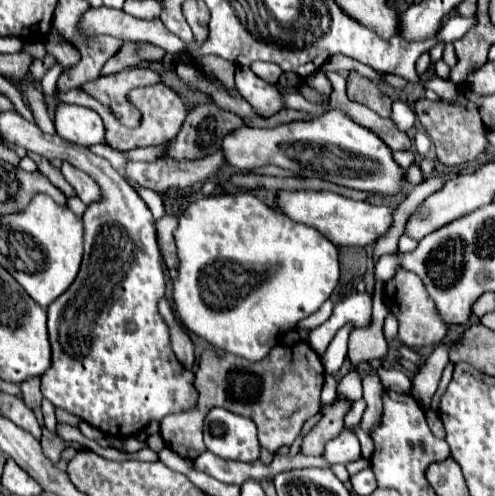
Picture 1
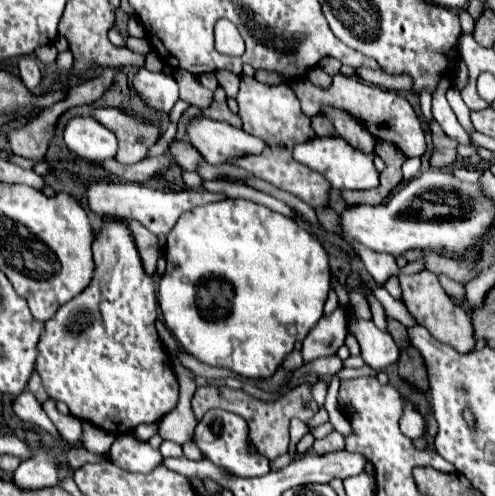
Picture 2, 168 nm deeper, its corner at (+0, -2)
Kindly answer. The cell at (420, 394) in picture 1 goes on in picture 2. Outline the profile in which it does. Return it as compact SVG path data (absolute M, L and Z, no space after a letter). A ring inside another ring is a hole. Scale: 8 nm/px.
M410 406L410 412L404 412L402 416L402 432L406 436L412 436L412 440L424 434L424 416L416 412L414 406Z

